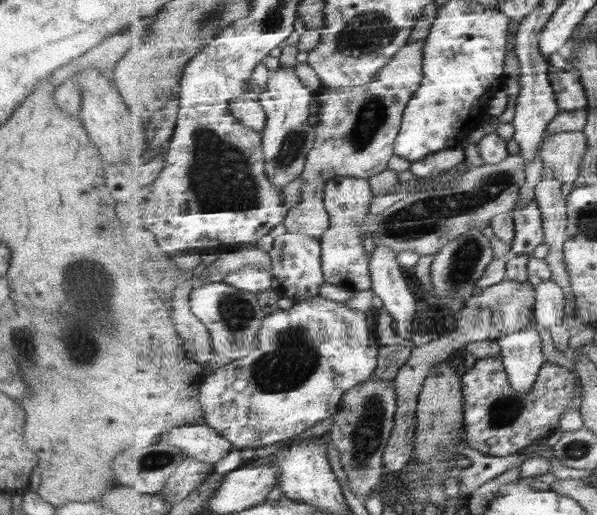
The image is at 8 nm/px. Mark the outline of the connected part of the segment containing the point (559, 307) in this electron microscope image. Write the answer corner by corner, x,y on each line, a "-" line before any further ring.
549,280
535,285
534,291
535,323
544,328
549,328
553,324
565,324
567,294
564,288
559,283

